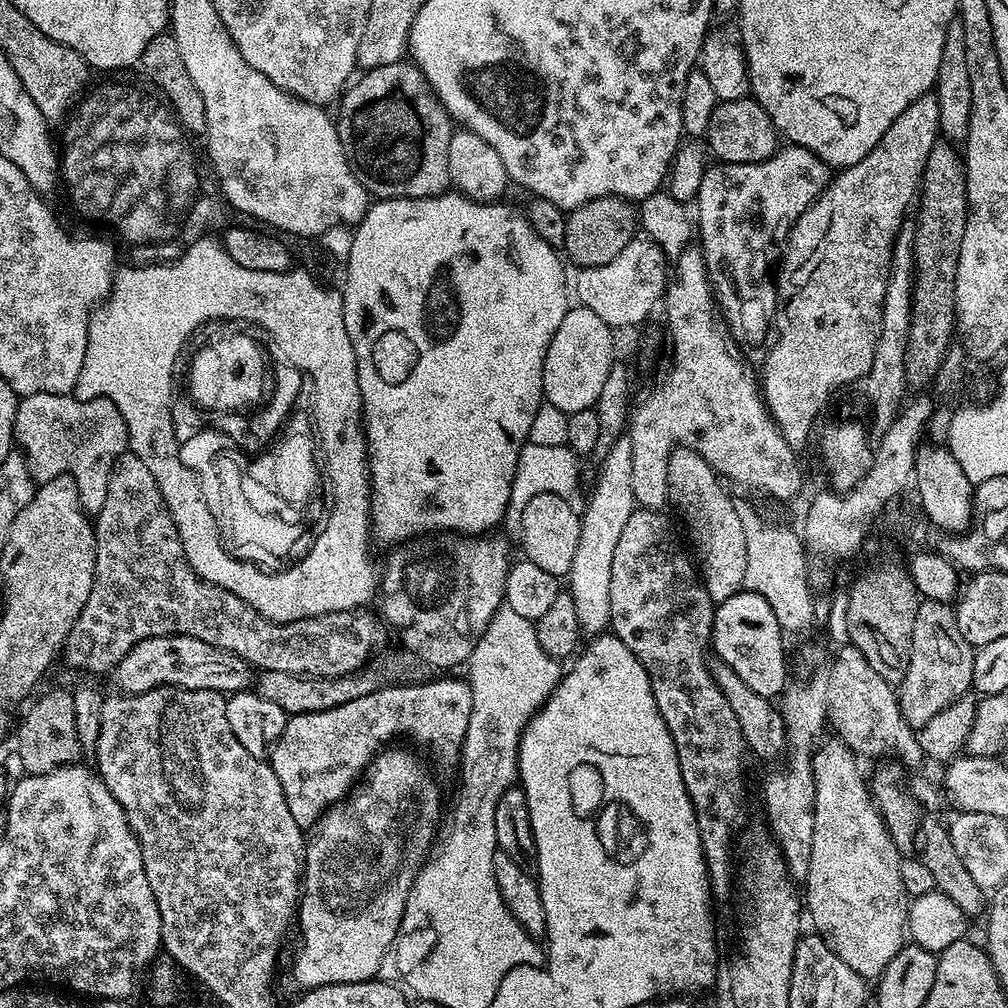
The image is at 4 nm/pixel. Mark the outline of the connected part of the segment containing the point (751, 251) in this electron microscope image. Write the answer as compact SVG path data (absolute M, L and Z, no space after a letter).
M780 146L777 147L776 153L770 158L766 158L762 162L754 162L753 164L725 164L723 162L716 162L705 167L704 177L701 180L701 185L698 186L696 196L694 199L694 206L696 206L696 214L694 212L694 228L698 233L699 247L704 253L704 265L708 271L708 281L712 284L712 295L716 298L716 303L721 309L728 308L728 316L726 312L726 328L730 333L731 339L735 341L741 349L752 348L756 344L756 340L767 341L770 336L770 316L763 312L763 308L768 310L776 307L776 286L774 283L774 269L777 267L778 261L782 256L782 249L785 247L788 239L789 231L796 220L813 204L818 197L824 193L824 188L827 186L830 179L830 169L828 165L823 164L818 157L810 150L805 148L797 148L795 146Z

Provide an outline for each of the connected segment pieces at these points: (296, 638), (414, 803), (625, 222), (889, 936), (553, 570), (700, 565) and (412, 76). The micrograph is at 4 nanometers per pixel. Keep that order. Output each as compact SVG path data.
M131 450L118 457L116 465L112 467L106 502L94 518L94 527L94 586L62 649L63 659L68 659L76 668L108 674L118 662L122 662L122 658L126 658L131 648L138 646L138 642L146 638L193 636L202 642L210 642L210 646L218 646L230 654L238 654L238 658L242 658L260 672L278 670L282 674L295 676L349 676L351 672L358 672L369 663L368 655L384 640L385 625L372 610L318 614L279 624L258 614L258 610L242 602L238 594L230 594L230 590L222 590L222 586L214 586L201 580L182 550L178 530L158 490L158 482L154 482L154 474L146 470L146 462L142 462L142 458L138 458Z
M396 747L377 752L359 783L344 799L331 805L307 833L298 905L300 945L292 960L292 980L300 990L362 982L379 973L382 958L396 940L416 875L433 851L442 824L440 784L418 753Z
M621 196L594 198L582 206L571 209L571 211L567 213L567 218L566 238L564 239L562 252L569 261L572 259L573 262L576 263L575 267L577 269L597 268L606 262L610 262L610 258L618 258L618 254L622 254L622 250L626 250L628 243L631 240L637 239L638 236L637 205L631 200L623 200Z
M841 739L826 740L812 754L814 790L816 791L816 797L814 798L814 846L810 846L810 870L808 871L807 880L803 881L802 884L802 900L806 905L807 919L809 916L812 919L813 926L816 927L813 928L815 935L821 936L826 942L826 946L830 946L830 950L834 950L834 954L838 954L838 958L842 958L842 962L846 962L846 966L850 966L850 970L857 972L865 982L872 982L882 975L886 970L886 966L890 966L890 958L894 958L894 954L898 954L898 950L903 948L906 943L910 897L902 886L902 878L898 871L901 858L900 852L894 846L892 836L888 833L888 828L880 816L880 810L874 803L874 797L869 785L866 783L866 776L860 773L860 768L856 765L858 756Z
M538 494L537 497L531 498L522 512L518 539L520 539L520 548L524 551L521 552L523 559L534 562L534 566L546 570L546 574L554 574L557 578L567 577L570 566L574 566L574 550L578 550L581 513L577 509L576 512L572 509L572 502L571 499L558 494Z
M677 445L667 460L668 501L686 520L690 543L700 579L714 604L743 589L746 572L746 536L738 517L735 499L718 483L719 475L707 460L692 448Z
M405 58L390 66L369 68L363 75L356 85L353 83L339 97L340 113L334 116L338 138L354 178L362 182L369 194L381 200L430 198L449 191L452 182L450 138L454 131L454 121L444 105L432 95L432 87L425 82L419 66Z

